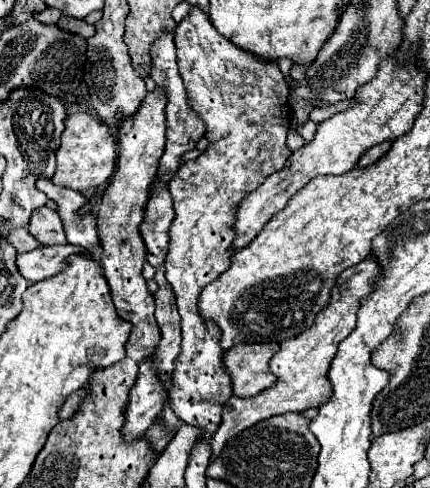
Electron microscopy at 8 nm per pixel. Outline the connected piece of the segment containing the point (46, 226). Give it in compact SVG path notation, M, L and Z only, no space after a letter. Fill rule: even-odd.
M38 207L32 213L28 231L42 245L66 245L66 233L62 227L62 219L60 219L58 211L54 211L54 209Z

